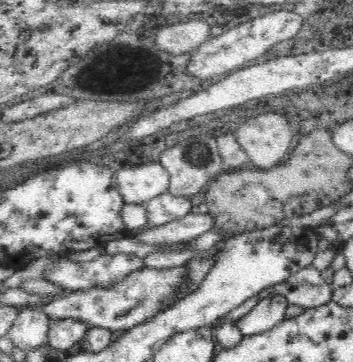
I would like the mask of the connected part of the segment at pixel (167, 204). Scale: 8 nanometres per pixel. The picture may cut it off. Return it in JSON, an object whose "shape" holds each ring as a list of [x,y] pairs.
{"shape":[[[169,192],[150,199],[145,206],[148,224],[151,226],[165,225],[195,210],[187,196],[175,196]]]}

